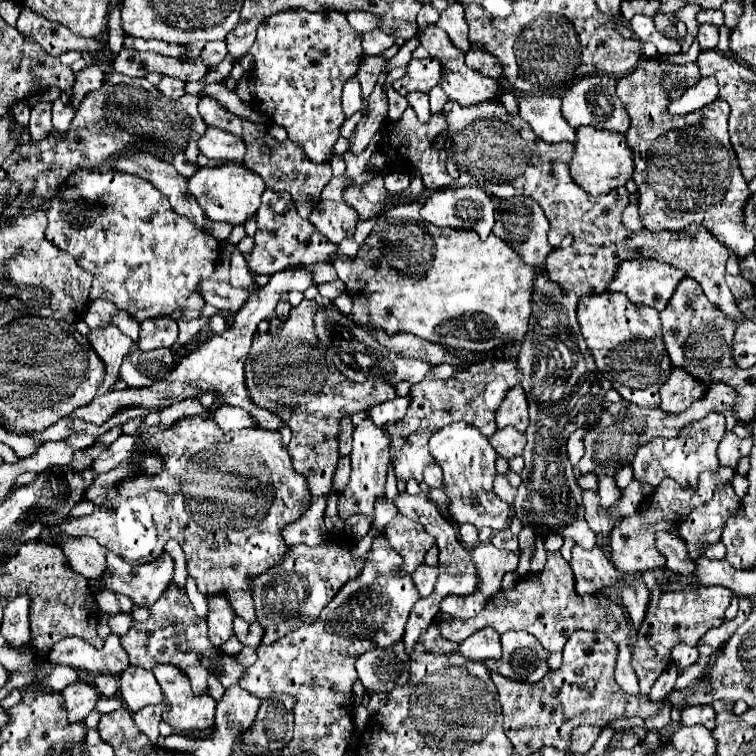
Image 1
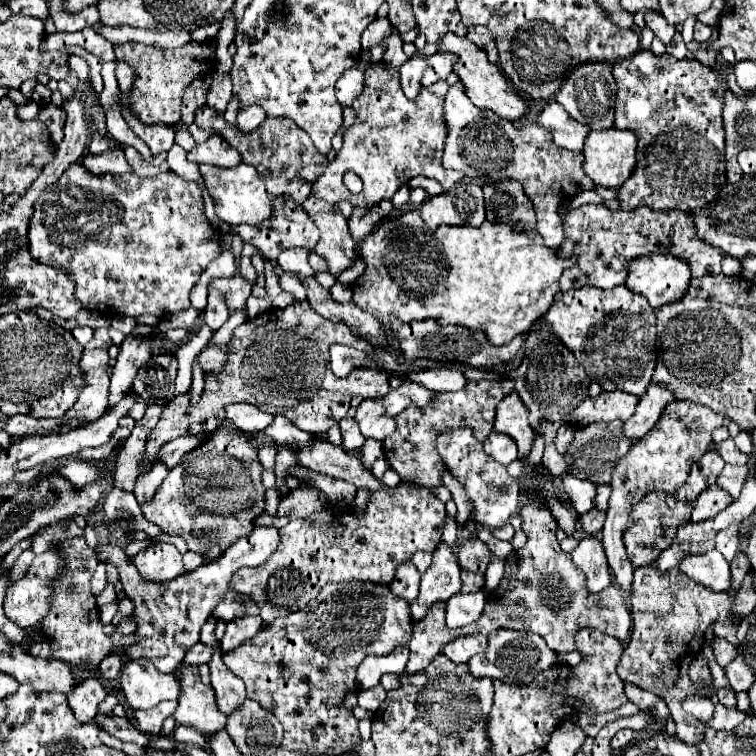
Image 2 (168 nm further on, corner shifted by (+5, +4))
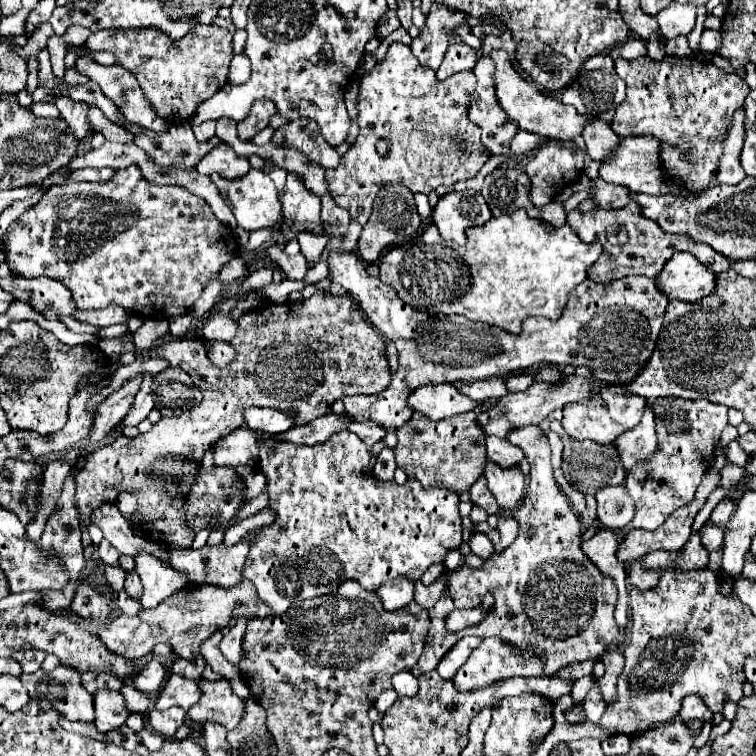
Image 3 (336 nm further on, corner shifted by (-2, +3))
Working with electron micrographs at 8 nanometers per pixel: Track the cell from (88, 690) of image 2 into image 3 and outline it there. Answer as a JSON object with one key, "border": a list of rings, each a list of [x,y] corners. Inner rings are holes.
{"border":[[[98,691],[94,695],[94,707],[96,707],[94,725],[100,733],[122,727],[130,715],[122,693],[116,691]]]}

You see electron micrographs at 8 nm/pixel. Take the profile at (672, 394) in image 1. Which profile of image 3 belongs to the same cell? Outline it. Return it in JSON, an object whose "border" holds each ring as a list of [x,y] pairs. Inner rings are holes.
{"border":[[[648,407],[642,415],[640,425],[622,433],[616,439],[616,451],[624,471],[630,471],[638,461],[648,459],[656,451],[656,429],[654,429],[654,413]]]}

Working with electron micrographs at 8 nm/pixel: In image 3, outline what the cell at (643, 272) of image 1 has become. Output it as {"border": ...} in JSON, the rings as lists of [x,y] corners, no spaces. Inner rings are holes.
{"border":[[[676,253],[656,277],[670,299],[698,301],[716,289],[716,275],[690,253]]]}

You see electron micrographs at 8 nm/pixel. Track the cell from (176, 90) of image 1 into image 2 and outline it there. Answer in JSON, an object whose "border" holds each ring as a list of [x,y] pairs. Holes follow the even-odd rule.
{"border":[[[127,42],[127,44],[117,44],[115,54],[117,54],[117,60],[125,60],[137,72],[137,80],[133,82],[133,88],[131,88],[133,110],[149,126],[175,124],[181,118],[179,108],[181,108],[183,88],[189,82],[193,82],[197,76],[209,72],[211,64],[215,64],[215,44],[197,44],[197,42],[189,42],[175,50]]]}

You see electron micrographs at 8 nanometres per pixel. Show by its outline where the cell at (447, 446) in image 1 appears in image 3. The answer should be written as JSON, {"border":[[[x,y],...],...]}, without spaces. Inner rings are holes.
{"border":[[[486,461],[482,477],[488,481],[488,489],[496,497],[502,511],[510,511],[518,507],[518,503],[524,497],[524,485],[526,485],[520,469],[516,467],[502,469],[492,461]]]}

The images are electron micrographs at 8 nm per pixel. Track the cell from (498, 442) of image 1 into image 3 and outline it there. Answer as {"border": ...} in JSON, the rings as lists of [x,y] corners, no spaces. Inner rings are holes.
{"border":[[[492,435],[486,437],[486,451],[488,451],[488,461],[496,461],[496,465],[504,467],[518,465],[524,457],[524,451],[520,451],[508,439],[498,439]]]}

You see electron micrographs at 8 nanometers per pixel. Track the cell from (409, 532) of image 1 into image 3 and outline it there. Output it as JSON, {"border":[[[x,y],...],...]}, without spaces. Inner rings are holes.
{"border":[[[342,431],[334,437],[330,437],[328,443],[322,443],[322,445],[312,445],[312,447],[306,447],[306,445],[292,445],[292,443],[286,443],[286,441],[280,441],[278,445],[274,445],[272,451],[266,449],[266,445],[258,443],[258,449],[260,449],[260,471],[264,473],[266,477],[266,491],[268,491],[268,509],[276,515],[274,523],[266,525],[266,527],[260,527],[260,529],[254,529],[254,531],[248,531],[246,533],[246,539],[250,541],[250,553],[246,557],[246,565],[244,565],[244,577],[250,579],[260,595],[260,599],[264,599],[274,615],[280,615],[284,613],[290,605],[298,603],[298,601],[304,601],[304,599],[314,599],[314,597],[320,597],[320,595],[328,595],[336,589],[338,583],[344,583],[344,581],[356,581],[362,585],[362,589],[368,589],[368,591],[376,591],[380,587],[380,583],[384,581],[390,581],[390,579],[398,579],[398,577],[408,577],[410,581],[420,581],[422,573],[434,565],[434,563],[442,563],[446,553],[452,549],[458,549],[460,543],[462,543],[462,521],[460,521],[460,513],[458,513],[458,505],[460,505],[460,497],[450,491],[450,489],[444,489],[444,487],[422,487],[420,481],[416,479],[408,479],[404,485],[398,485],[394,481],[378,481],[370,471],[368,471],[368,465],[370,465],[370,449],[350,431]]]}

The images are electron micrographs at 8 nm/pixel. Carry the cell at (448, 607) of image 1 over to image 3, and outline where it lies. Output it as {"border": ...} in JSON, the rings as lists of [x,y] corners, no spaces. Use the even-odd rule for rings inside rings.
{"border":[[[474,607],[474,609],[454,609],[448,619],[446,619],[446,629],[448,631],[462,631],[466,627],[478,625],[482,619],[486,617],[486,611],[482,607]]]}

